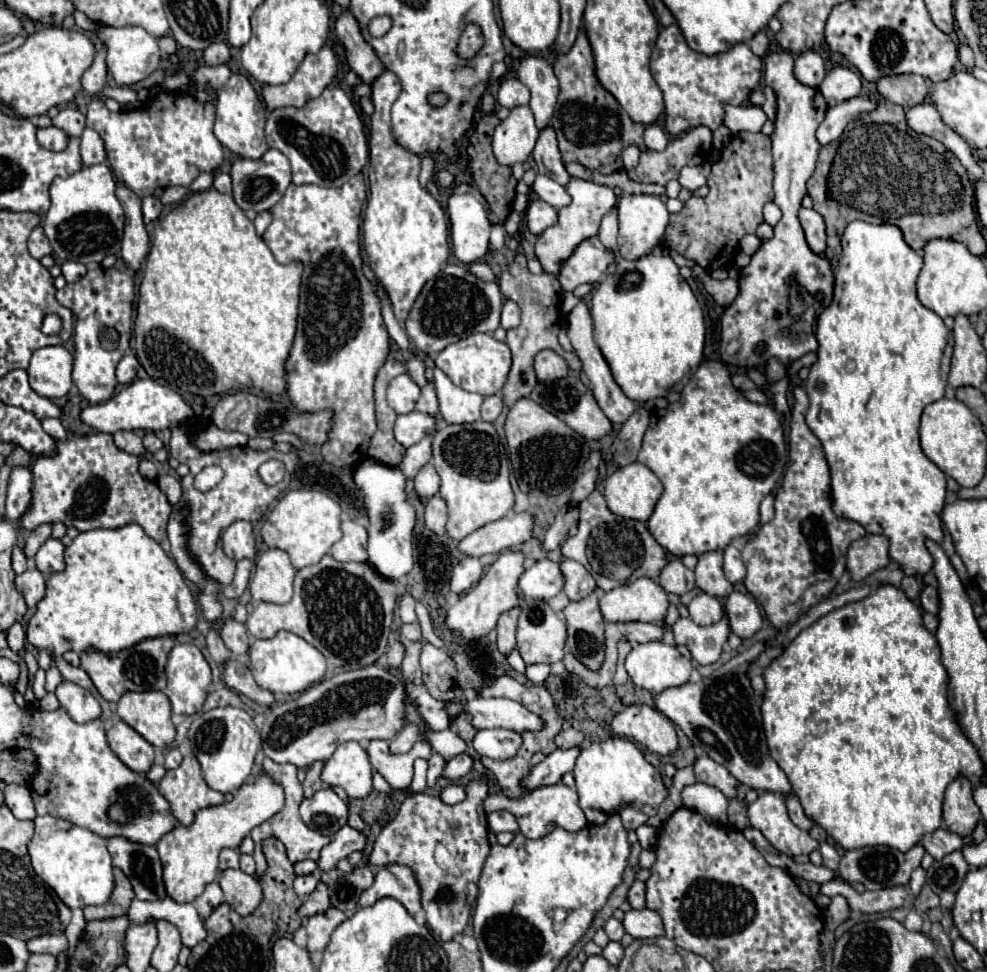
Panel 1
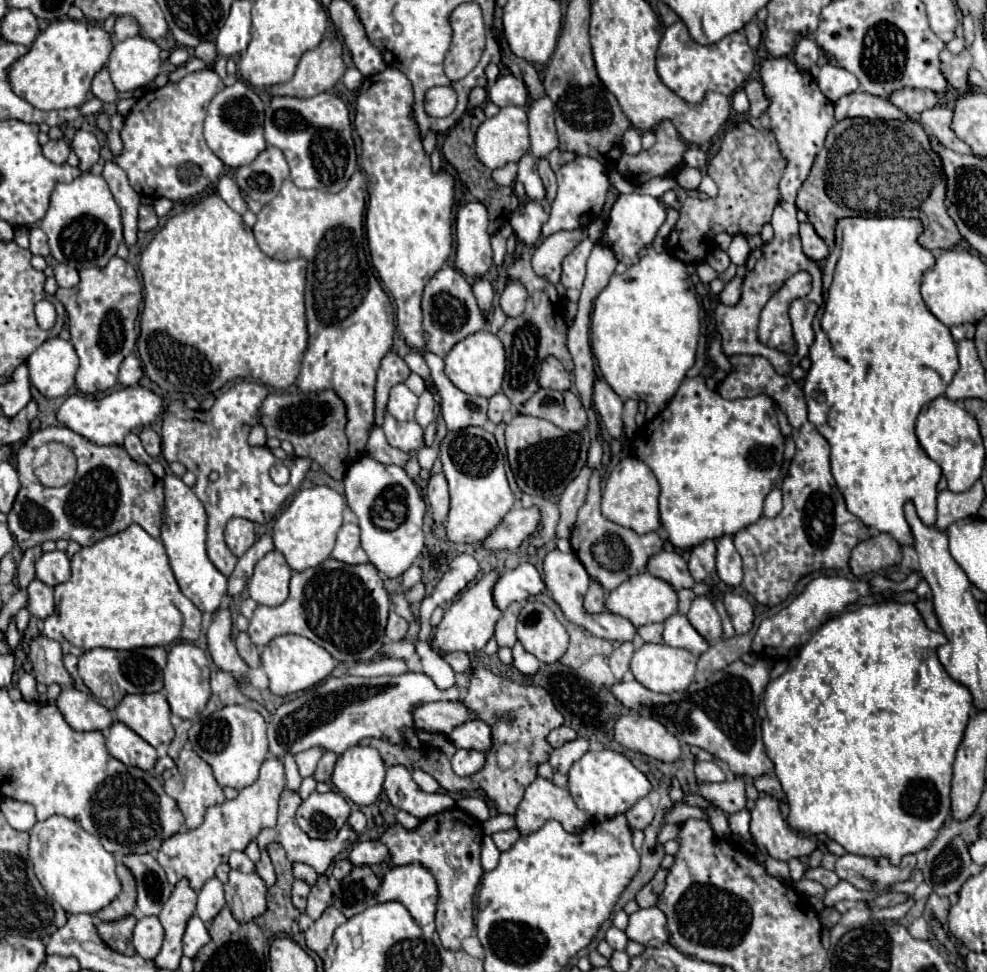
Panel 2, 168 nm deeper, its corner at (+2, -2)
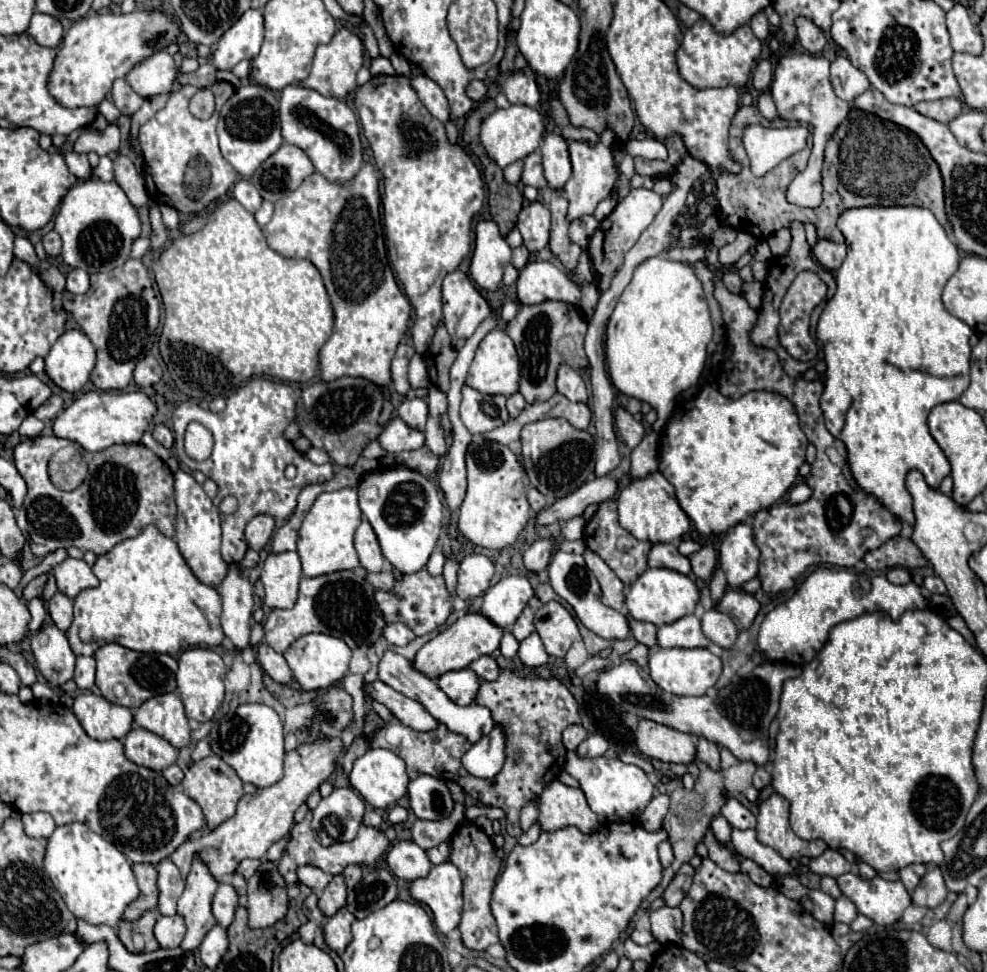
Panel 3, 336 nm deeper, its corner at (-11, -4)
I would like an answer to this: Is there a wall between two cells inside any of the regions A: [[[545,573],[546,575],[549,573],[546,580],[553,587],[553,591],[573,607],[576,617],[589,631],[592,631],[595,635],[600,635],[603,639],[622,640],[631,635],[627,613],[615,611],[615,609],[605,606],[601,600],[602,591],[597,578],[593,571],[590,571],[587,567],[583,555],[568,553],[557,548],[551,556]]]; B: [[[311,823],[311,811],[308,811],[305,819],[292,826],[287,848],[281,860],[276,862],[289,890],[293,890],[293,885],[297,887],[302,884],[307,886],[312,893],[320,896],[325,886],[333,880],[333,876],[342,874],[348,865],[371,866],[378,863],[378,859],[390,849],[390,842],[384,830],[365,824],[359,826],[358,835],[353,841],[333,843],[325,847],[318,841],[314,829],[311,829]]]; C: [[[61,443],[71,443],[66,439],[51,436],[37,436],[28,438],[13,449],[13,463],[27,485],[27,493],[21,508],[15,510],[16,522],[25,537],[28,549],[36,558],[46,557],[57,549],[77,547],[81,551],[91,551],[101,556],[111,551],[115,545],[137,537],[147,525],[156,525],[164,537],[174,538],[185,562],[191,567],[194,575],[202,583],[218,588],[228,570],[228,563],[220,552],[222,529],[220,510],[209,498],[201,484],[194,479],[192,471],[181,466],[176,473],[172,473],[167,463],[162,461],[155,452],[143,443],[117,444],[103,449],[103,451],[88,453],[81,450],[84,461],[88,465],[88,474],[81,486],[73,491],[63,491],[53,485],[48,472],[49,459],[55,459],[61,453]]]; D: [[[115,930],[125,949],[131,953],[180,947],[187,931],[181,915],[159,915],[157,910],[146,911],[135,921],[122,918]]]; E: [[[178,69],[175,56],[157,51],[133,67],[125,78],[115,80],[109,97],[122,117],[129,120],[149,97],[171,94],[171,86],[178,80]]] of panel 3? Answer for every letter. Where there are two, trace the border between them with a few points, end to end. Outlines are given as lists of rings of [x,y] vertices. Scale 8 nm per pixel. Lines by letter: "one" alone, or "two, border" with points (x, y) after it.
A: one
B: two, border (334, 875), (322, 870), (318, 866), (304, 864), (296, 871), (299, 883)
C: two, border (174, 474), (173, 498), (176, 506), (174, 537)
D: two, border (159, 915), (154, 924), (153, 934), (160, 947)
E: two, border (125, 78), (128, 84), (145, 100)

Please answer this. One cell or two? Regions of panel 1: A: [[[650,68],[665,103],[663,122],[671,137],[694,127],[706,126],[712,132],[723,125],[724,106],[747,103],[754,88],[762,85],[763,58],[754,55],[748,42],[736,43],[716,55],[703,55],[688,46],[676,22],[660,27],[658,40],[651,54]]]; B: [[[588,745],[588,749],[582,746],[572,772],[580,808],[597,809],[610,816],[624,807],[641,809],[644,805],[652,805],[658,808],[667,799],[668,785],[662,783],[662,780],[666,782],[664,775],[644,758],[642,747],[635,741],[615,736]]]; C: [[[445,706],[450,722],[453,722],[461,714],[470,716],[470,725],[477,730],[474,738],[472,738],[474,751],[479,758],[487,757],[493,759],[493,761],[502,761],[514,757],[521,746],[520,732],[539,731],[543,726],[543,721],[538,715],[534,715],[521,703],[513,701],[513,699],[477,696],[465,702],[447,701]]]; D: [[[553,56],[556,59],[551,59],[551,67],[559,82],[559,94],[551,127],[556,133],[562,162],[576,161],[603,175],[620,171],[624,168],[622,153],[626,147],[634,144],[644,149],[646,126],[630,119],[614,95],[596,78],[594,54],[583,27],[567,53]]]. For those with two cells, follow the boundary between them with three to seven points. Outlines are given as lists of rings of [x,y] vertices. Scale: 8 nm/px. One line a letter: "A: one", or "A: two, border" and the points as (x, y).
A: one
B: one
C: two, border (477, 730), (480, 728), (500, 727), (514, 730), (518, 734)
D: one

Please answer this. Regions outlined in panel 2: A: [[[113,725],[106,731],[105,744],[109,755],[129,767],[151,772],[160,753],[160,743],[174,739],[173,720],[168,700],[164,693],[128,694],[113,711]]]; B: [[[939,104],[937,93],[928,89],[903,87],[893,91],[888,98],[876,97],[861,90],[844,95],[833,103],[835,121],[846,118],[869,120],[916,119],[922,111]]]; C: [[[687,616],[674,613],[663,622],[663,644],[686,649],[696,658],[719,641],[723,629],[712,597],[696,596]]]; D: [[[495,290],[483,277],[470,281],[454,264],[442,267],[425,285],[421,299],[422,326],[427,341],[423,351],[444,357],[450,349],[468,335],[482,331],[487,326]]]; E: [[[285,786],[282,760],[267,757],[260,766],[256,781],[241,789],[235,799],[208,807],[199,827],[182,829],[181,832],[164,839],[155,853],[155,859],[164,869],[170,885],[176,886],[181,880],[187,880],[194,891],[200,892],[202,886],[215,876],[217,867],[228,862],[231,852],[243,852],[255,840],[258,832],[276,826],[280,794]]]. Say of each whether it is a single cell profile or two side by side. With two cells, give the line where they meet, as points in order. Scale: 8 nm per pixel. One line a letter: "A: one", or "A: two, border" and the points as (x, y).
A: two, border (114, 721), (123, 722), (158, 749)
B: two, border (886, 100), (894, 104), (907, 117)
C: two, border (687, 616), (687, 620), (710, 644)
D: two, border (472, 281), (470, 285), (477, 304), (487, 315)
E: one

